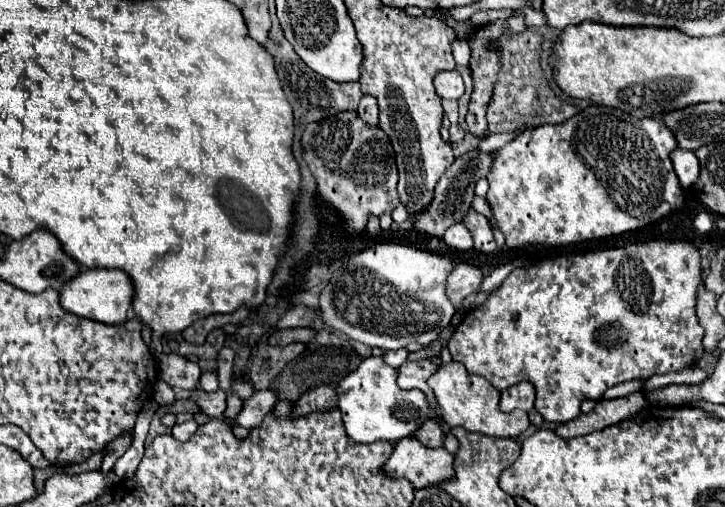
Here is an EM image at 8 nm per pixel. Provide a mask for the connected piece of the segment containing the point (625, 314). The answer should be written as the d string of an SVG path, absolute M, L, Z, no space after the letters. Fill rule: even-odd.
M659 238L659 240L629 244L623 248L607 248L607 250L599 250L599 252L591 252L591 254L583 254L583 256L557 256L557 258L551 258L551 260L545 260L539 264L513 268L513 272L505 278L505 282L481 306L465 312L465 318L459 324L459 328L455 330L447 348L453 356L453 360L463 362L471 374L483 376L497 390L507 390L509 386L523 382L523 380L531 382L535 386L535 396L537 396L535 408L541 412L541 416L547 422L563 424L563 422L569 422L581 414L581 402L583 400L587 400L587 398L595 400L607 388L611 388L615 384L621 384L627 380L645 380L645 378L651 378L655 374L681 372L681 370L695 366L699 362L699 358L703 356L703 346L701 346L703 328L701 328L699 318L697 318L697 292L699 292L701 284L703 284L701 256L699 256L697 246L693 242L687 242L687 240L663 240L663 238Z

